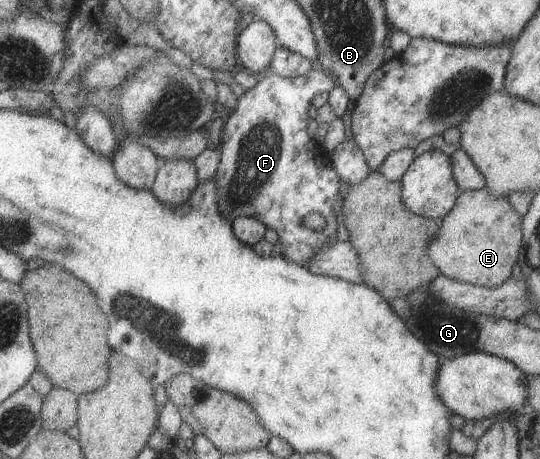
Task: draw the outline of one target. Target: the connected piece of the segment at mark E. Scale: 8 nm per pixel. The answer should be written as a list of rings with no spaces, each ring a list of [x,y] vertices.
[[[485,186],[478,190],[462,190],[439,225],[439,233],[427,245],[427,255],[445,277],[487,289],[499,287],[510,278],[512,267],[521,256],[521,217],[513,211],[507,197],[493,197]]]

